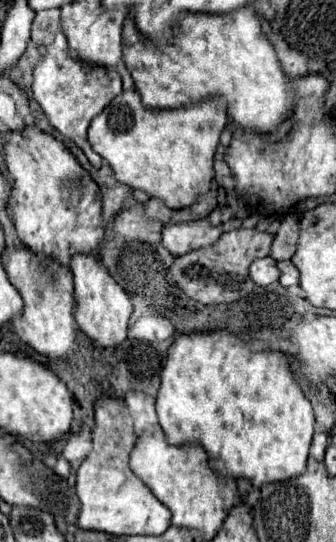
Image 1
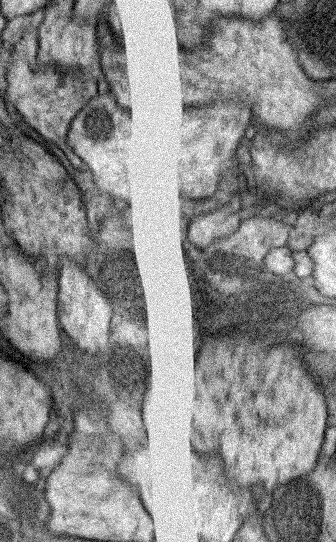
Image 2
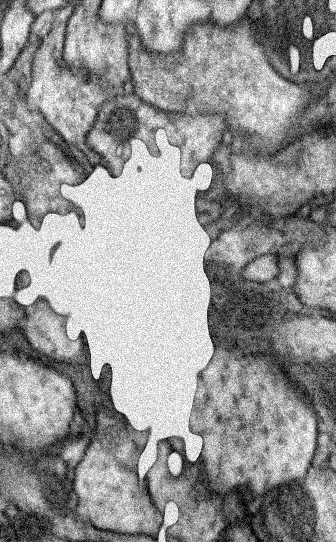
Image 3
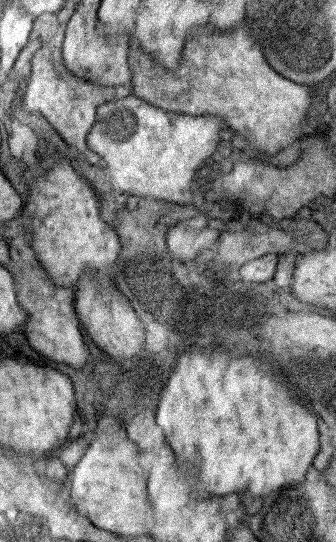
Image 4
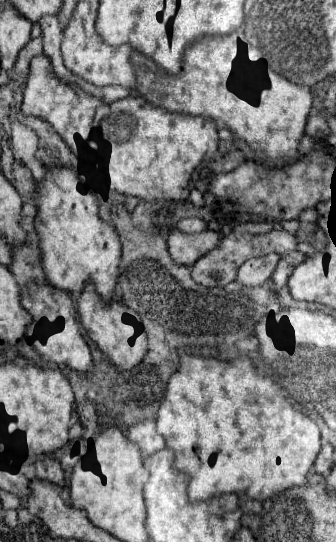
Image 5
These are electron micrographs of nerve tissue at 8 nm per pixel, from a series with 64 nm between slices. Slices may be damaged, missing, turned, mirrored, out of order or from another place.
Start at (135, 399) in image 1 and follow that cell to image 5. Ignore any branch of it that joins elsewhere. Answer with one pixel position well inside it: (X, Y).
(144, 435)

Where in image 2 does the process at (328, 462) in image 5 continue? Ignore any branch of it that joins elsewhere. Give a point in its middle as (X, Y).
(330, 446)

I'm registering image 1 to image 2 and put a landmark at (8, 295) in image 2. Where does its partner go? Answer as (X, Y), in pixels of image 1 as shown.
(22, 299)

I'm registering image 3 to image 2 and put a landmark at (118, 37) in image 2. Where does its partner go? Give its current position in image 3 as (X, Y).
(146, 38)

